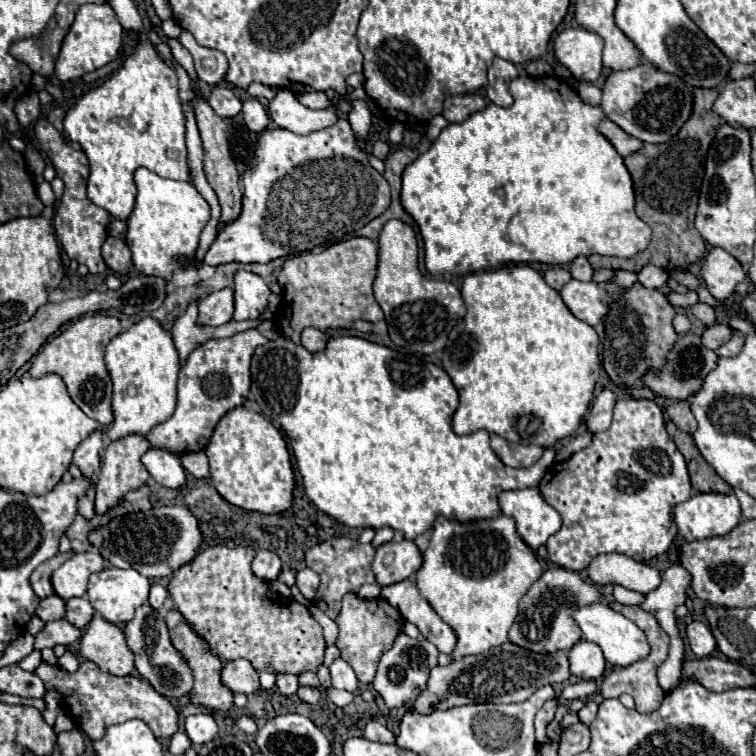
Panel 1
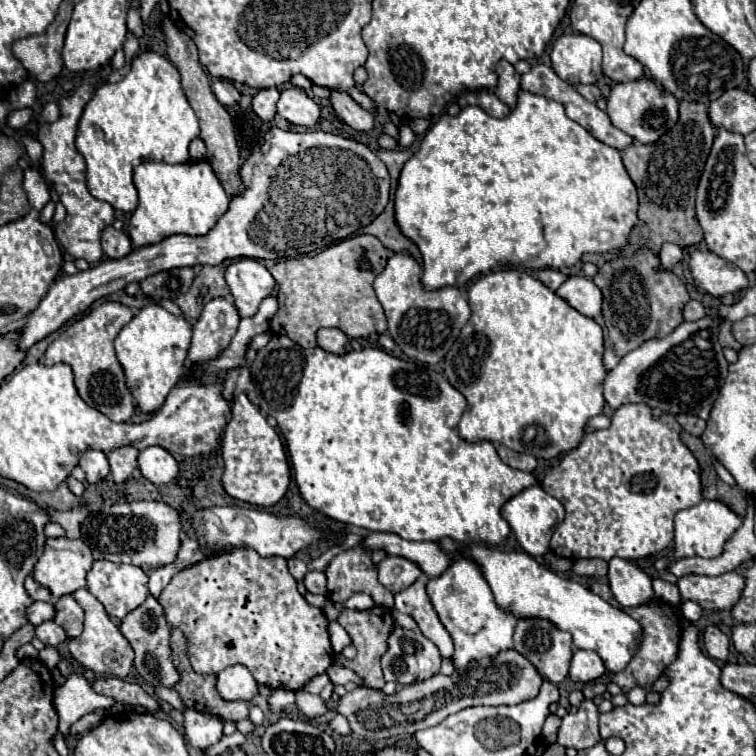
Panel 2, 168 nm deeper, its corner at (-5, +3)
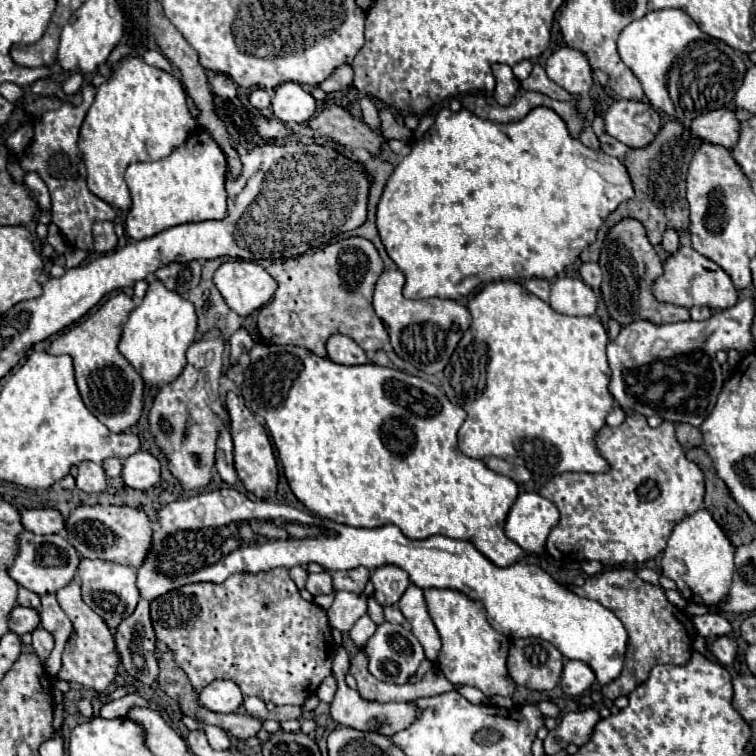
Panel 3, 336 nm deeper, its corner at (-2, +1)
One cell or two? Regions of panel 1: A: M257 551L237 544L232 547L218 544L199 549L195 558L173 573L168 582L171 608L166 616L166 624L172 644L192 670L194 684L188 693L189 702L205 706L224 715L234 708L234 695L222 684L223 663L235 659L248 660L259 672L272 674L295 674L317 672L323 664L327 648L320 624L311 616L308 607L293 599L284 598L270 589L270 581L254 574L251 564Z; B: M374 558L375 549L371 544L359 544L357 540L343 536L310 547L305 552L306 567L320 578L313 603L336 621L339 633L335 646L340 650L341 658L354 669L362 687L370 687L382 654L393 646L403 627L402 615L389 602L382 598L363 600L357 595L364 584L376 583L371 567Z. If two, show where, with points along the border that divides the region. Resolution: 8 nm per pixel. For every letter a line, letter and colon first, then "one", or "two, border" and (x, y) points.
A: two, border (171, 607), (183, 617), (185, 623), (207, 645), (207, 649), (222, 663)
B: two, border (356, 594), (349, 592), (341, 598), (339, 612), (335, 620)

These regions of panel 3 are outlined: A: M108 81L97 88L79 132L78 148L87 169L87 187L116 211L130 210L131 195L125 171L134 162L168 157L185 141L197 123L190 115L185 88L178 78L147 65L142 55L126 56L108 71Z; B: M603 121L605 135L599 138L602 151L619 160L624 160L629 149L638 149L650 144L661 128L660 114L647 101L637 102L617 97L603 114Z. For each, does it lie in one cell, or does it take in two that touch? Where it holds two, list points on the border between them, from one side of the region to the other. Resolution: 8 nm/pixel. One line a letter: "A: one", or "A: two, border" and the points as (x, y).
A: one
B: two, border (605, 134), (613, 136), (629, 148)

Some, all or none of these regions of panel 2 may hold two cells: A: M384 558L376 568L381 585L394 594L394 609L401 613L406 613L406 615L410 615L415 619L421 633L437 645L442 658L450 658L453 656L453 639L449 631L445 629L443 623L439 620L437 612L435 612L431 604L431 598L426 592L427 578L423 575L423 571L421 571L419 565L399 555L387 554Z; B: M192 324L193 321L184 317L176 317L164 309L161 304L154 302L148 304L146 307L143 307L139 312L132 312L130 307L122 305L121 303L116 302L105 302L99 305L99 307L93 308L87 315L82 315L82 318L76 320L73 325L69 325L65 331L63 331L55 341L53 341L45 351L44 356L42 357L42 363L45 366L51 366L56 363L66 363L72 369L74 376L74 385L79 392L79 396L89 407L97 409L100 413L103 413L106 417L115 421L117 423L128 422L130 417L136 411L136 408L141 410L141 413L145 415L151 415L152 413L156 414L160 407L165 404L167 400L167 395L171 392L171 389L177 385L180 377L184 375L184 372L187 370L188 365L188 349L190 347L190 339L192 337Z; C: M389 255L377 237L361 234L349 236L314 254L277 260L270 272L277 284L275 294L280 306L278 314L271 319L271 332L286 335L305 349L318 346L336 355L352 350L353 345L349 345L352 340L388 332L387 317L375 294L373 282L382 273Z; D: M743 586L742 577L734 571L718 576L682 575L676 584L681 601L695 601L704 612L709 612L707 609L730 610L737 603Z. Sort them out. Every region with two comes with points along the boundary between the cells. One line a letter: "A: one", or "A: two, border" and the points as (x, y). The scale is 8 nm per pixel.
A: two, border (423, 575), (401, 590), (393, 593)
B: two, border (135, 313), (118, 331), (113, 341), (113, 349), (124, 374), (125, 386), (136, 407)
C: two, border (351, 340), (339, 328), (321, 327), (315, 333), (316, 345)
D: one

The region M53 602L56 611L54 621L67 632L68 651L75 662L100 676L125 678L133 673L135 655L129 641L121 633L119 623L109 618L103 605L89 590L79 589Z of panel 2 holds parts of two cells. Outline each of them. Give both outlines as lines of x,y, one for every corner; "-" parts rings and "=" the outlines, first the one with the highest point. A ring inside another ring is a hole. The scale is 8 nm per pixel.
86,588
79,589
72,595
83,608
85,616
83,633
79,637
68,638
70,656
97,675
120,678
129,676
133,673
135,655
129,641
121,633
119,623
109,618
100,601
=
63,595
53,601
55,604
54,621
64,627
68,638
79,637
84,629
85,612
73,595

